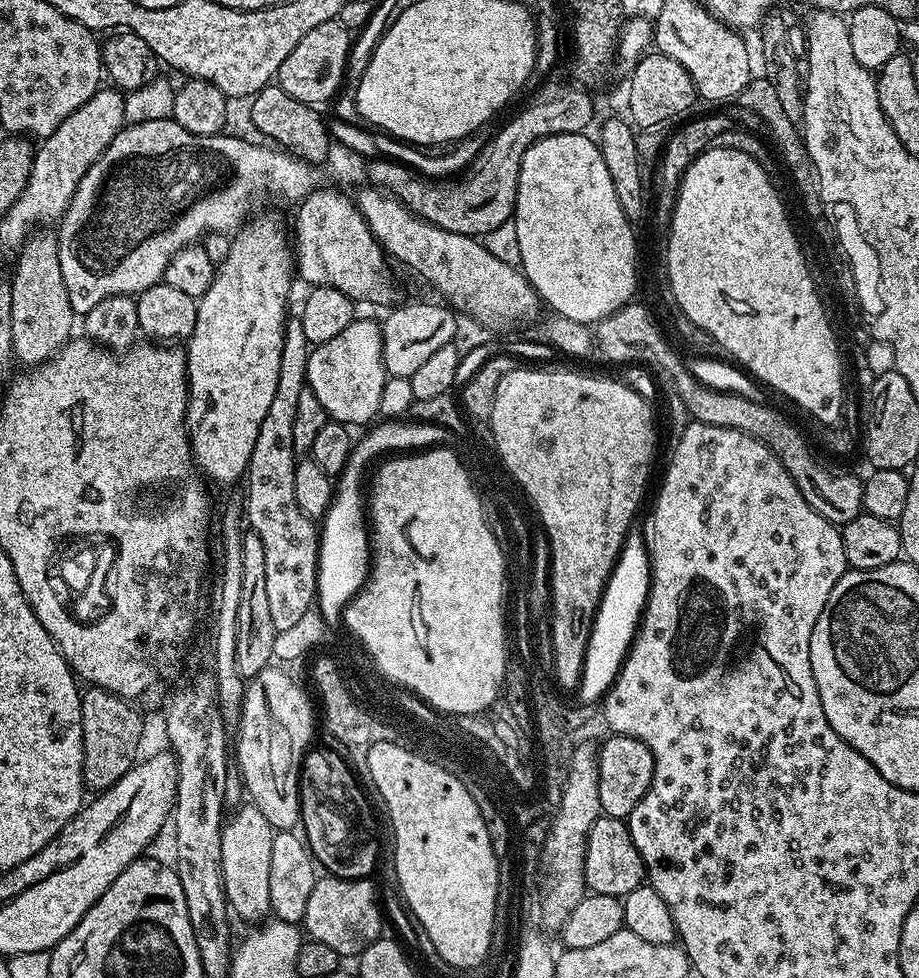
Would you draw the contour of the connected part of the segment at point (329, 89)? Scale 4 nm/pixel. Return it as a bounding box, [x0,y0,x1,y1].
[278,19,350,106]

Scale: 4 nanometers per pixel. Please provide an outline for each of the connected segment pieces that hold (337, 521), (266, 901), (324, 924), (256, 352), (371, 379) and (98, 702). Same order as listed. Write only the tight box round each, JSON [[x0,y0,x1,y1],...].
[[317,420,454,629],[222,802,274,922],[302,874,382,958],[186,216,294,484],[308,318,386,426],[80,687,144,794]]

